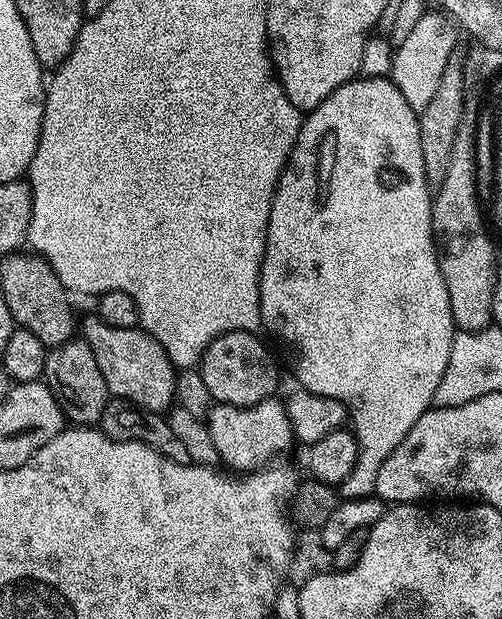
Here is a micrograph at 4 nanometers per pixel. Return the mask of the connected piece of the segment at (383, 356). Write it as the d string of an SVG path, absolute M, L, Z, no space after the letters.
M355 78L350 83L345 83L339 89L335 89L335 93L331 93L331 97L327 97L316 109L304 116L301 132L295 141L293 151L289 154L288 161L285 162L285 168L281 170L281 179L277 183L277 188L273 194L271 217L267 225L267 241L265 242L265 252L261 262L261 276L259 277L259 301L261 302L262 324L266 328L269 326L297 354L297 379L301 382L298 384L304 390L319 393L323 397L331 397L335 401L342 403L348 418L351 420L351 430L357 436L357 444L361 448L351 477L347 477L339 485L340 498L342 500L362 499L374 494L375 477L379 473L379 469L383 469L383 461L387 461L387 457L391 457L391 453L395 453L395 449L401 444L403 437L407 437L407 433L411 433L411 425L415 425L415 421L419 421L419 417L423 417L423 413L433 407L435 389L439 389L439 381L443 381L443 372L447 369L447 361L451 357L451 341L455 334L453 318L451 317L451 301L447 297L447 285L443 285L443 273L437 260L437 244L433 238L433 195L431 194L427 177L423 173L423 148L419 145L419 115L411 105L407 105L407 100L403 98L403 93L399 93L399 89L394 85L392 78Z

